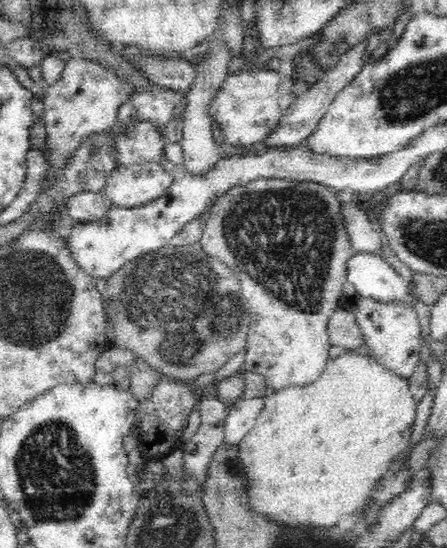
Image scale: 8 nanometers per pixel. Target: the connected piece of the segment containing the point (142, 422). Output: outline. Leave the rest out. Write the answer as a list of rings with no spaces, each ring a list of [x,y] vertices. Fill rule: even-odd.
[[[163,373],[161,379],[154,384],[152,392],[148,393],[148,398],[138,404],[136,421],[138,434],[138,448],[143,460],[162,460],[178,450],[183,448],[186,428],[192,410],[196,410],[200,400],[203,398],[203,392],[199,391],[191,380],[181,380],[176,377],[168,377]]]

